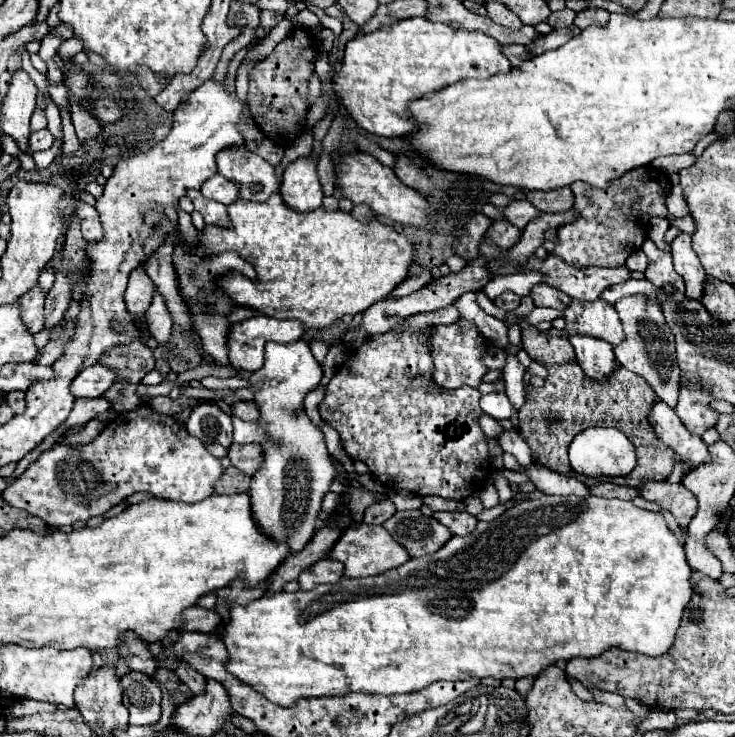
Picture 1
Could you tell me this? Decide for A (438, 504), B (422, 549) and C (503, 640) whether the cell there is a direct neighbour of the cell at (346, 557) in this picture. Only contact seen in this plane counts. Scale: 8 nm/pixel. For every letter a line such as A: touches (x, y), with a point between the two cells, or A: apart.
A: apart
B: touches (397, 541)
C: touches (379, 574)

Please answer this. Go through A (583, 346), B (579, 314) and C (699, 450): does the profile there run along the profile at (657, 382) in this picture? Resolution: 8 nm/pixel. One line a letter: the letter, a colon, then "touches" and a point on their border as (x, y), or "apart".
A: touches (614, 355)
B: touches (621, 325)
C: touches (667, 404)

